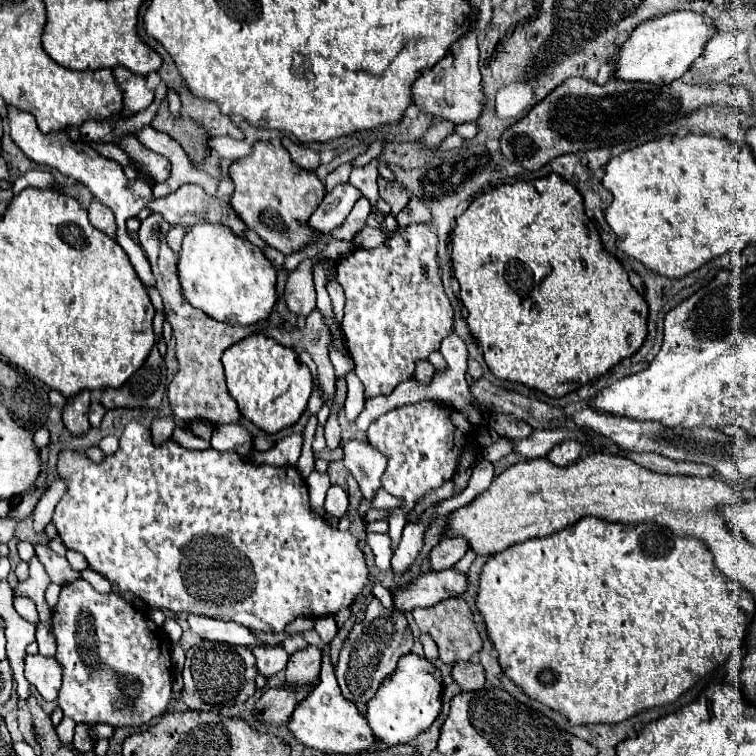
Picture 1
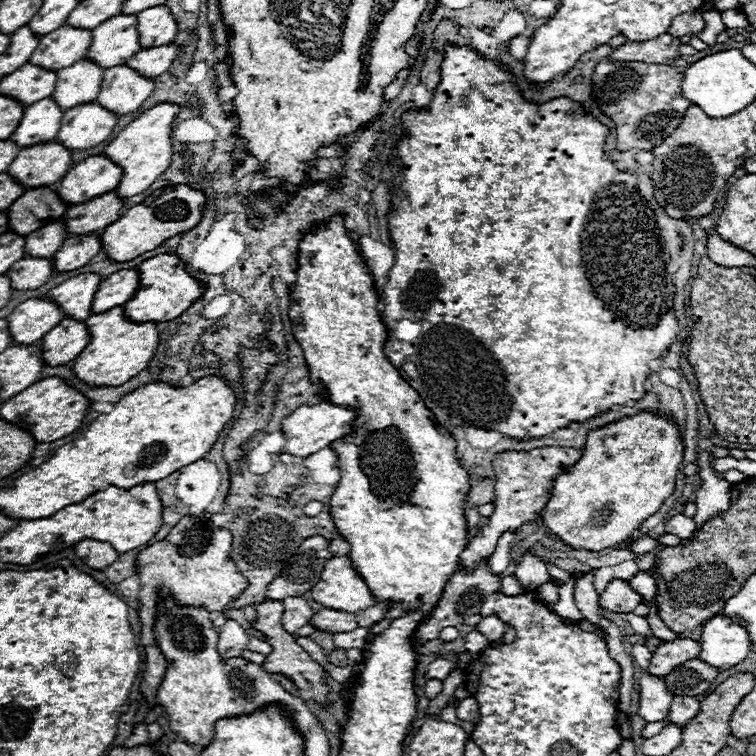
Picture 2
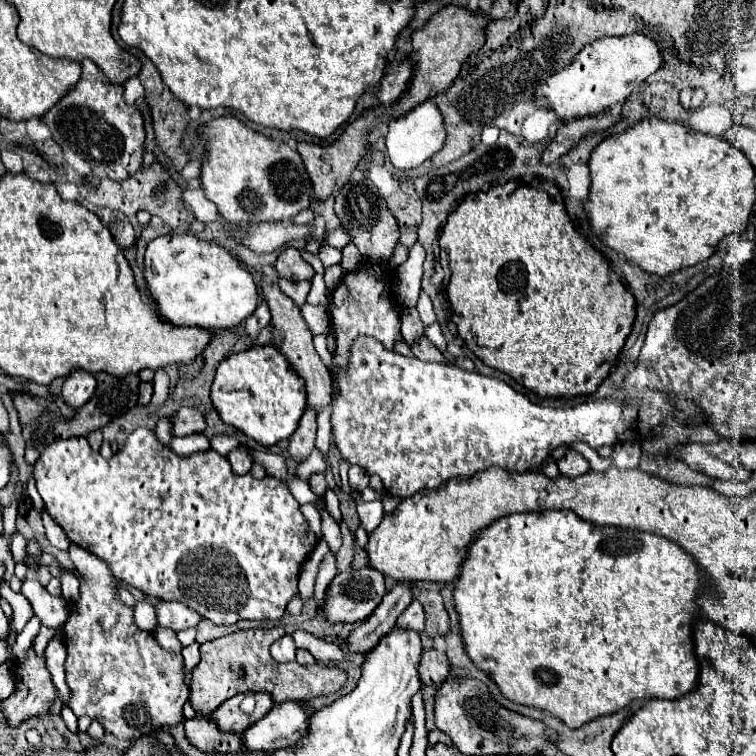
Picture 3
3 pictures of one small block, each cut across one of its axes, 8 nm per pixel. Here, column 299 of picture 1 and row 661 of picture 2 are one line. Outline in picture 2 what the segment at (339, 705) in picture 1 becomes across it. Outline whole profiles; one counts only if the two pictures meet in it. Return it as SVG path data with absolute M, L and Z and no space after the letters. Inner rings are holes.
M716 614L714 618L702 624L700 644L700 660L726 670L748 656L752 640L746 628L740 626L736 620Z

